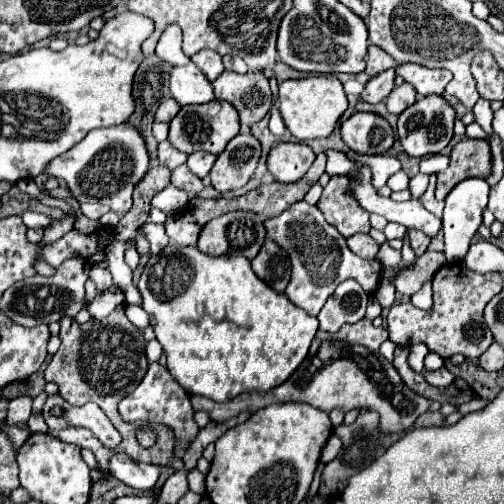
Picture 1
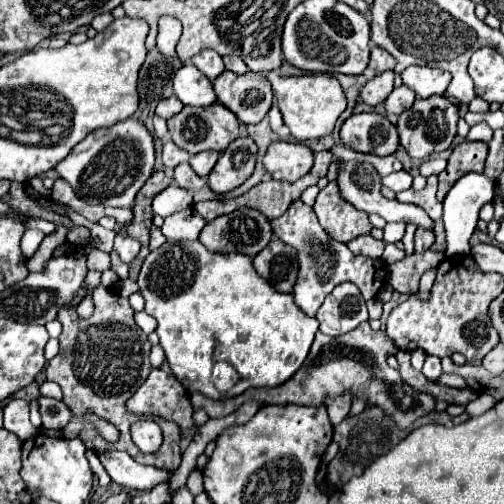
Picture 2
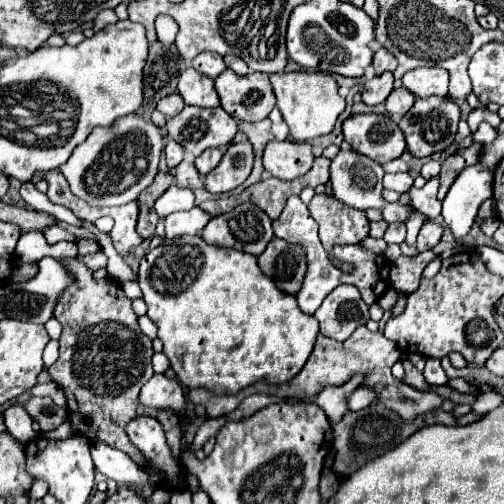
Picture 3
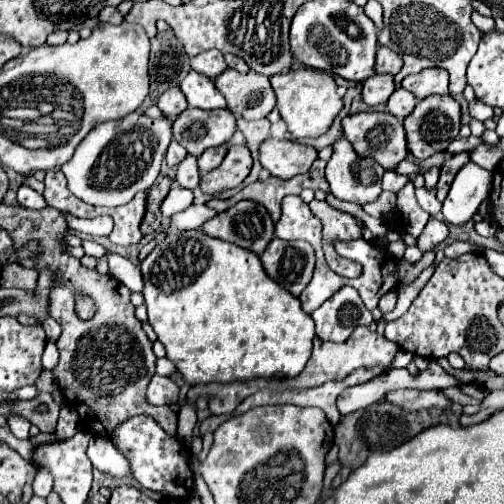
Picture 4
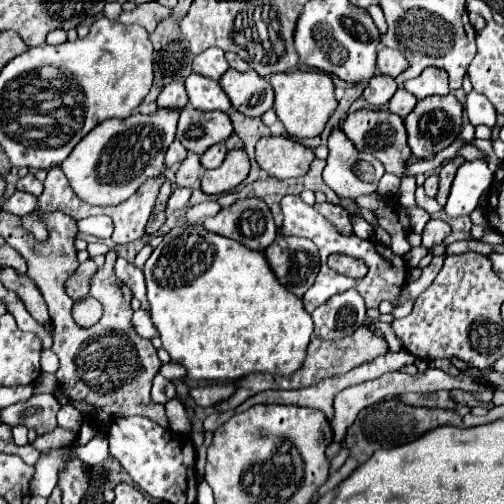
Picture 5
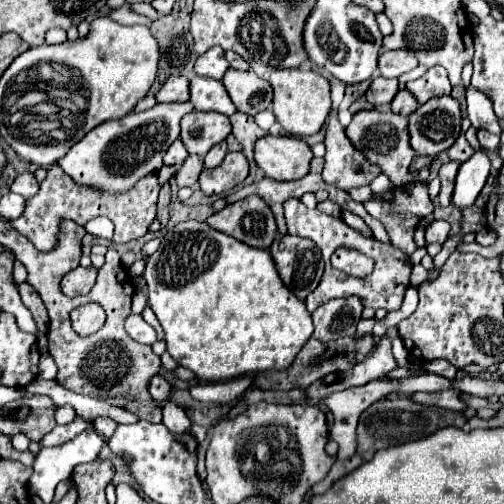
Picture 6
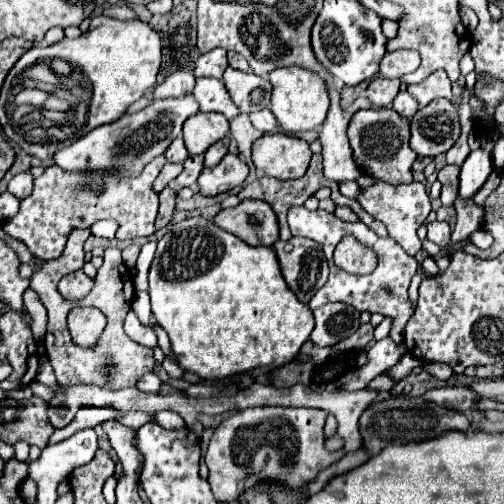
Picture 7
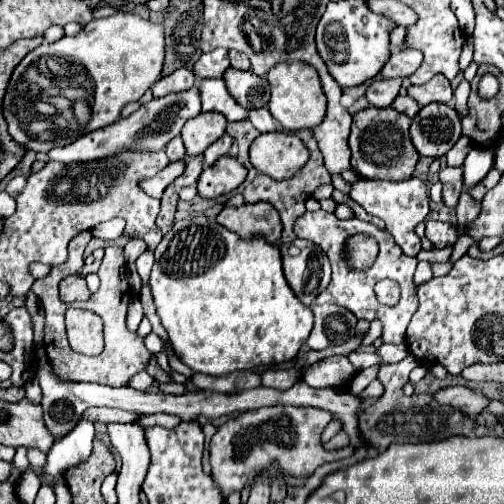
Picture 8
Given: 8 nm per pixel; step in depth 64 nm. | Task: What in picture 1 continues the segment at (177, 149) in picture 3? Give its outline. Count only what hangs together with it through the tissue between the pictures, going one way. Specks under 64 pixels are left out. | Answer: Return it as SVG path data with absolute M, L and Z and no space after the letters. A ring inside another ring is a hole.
M168 140L160 142L160 146L158 146L158 160L160 160L160 164L166 166L168 170L174 170L174 168L178 168L180 164L184 164L186 158L188 158L188 156L186 156L184 152L172 148Z

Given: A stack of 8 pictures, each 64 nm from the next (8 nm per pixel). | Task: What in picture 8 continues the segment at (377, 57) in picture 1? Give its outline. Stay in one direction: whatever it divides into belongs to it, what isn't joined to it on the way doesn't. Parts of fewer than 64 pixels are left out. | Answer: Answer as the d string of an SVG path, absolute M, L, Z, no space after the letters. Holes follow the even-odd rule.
M408 48L408 50L394 52L390 56L388 64L382 68L380 74L382 76L400 76L400 78L406 78L412 72L416 72L420 64L422 64L422 52L414 50L414 48Z

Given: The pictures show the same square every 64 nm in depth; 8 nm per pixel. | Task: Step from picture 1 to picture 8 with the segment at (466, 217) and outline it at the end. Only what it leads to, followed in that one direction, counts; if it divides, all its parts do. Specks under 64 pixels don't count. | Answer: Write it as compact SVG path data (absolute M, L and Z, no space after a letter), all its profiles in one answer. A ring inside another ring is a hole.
M472 148L464 162L464 190L478 184L488 170L494 166L494 150L492 148Z

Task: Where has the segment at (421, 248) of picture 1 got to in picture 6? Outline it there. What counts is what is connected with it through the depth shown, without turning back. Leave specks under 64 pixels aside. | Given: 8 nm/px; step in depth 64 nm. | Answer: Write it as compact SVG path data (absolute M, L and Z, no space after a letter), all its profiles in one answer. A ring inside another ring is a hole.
M434 220L432 224L426 226L426 242L438 242L438 244L444 244L446 238L450 234L450 224L444 222L444 220Z

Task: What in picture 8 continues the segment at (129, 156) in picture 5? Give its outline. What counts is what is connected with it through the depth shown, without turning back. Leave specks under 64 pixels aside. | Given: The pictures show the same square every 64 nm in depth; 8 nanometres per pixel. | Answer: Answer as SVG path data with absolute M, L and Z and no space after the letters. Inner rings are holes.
M192 86L190 90L184 90L184 92L168 94L164 98L152 98L148 104L142 104L132 116L120 118L118 122L102 130L94 130L74 140L68 146L56 146L48 150L48 158L58 160L58 162L88 162L88 160L100 160L106 156L120 154L122 150L156 152L156 150L162 150L174 136L180 134L186 120L198 114L200 114L200 92L196 92L196 86Z

